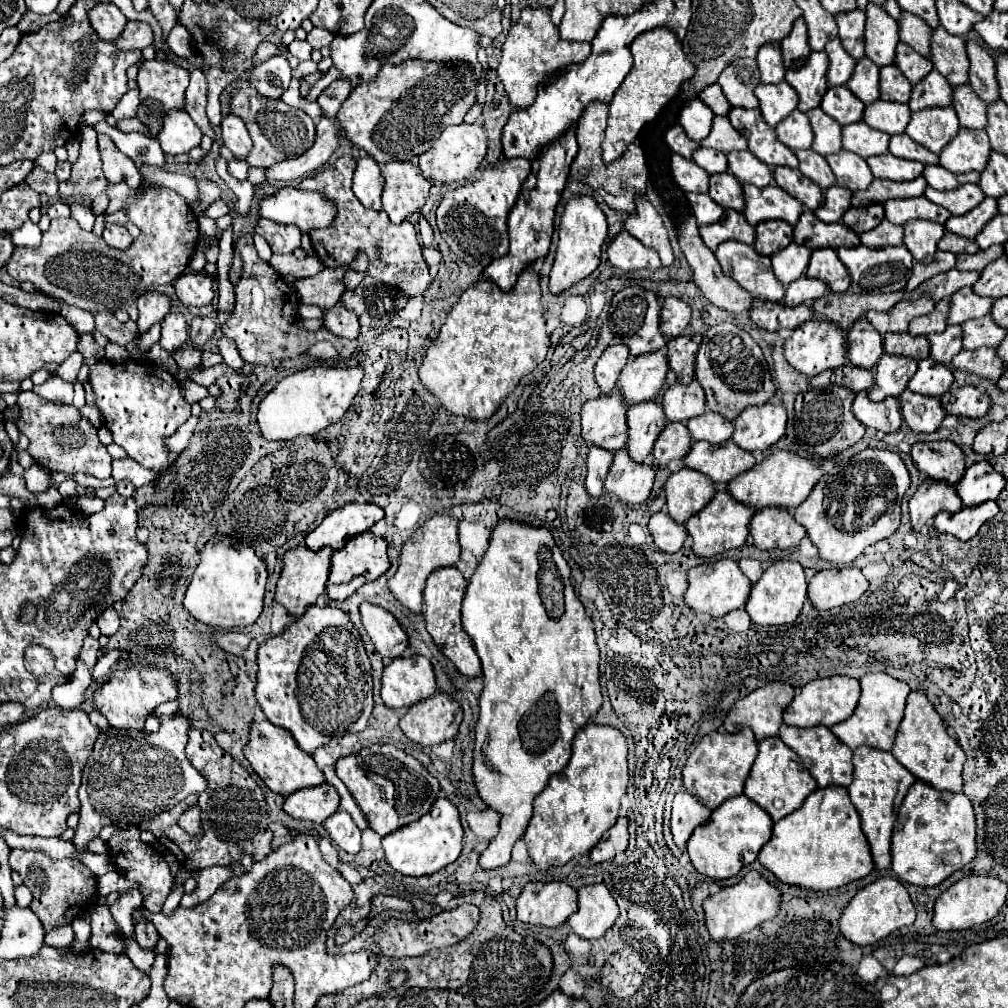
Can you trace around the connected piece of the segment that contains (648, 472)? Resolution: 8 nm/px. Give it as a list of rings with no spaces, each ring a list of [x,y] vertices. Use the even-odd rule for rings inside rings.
[[[625,449],[617,451],[613,465],[605,477],[605,491],[617,495],[627,505],[643,503],[653,487],[653,467],[631,461]]]

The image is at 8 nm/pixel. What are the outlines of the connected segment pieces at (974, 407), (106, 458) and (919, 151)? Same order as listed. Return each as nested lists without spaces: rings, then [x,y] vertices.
[[[973,385],[961,387],[961,389],[951,389],[941,397],[941,405],[945,409],[945,413],[955,415],[955,417],[969,417],[969,419],[979,419],[983,417],[991,403],[989,403],[989,395]]]
[[[21,391],[17,399],[17,407],[21,415],[17,417],[15,425],[19,433],[29,437],[29,449],[27,453],[35,459],[35,463],[49,473],[63,473],[67,477],[73,477],[77,473],[93,475],[97,479],[111,477],[111,455],[107,453],[107,447],[99,441],[97,429],[79,413],[73,405],[61,405],[61,403],[49,403],[47,399],[41,399],[33,391]]]
[[[901,133],[901,135],[893,135],[891,143],[889,143],[889,151],[897,157],[903,159],[911,159],[911,161],[919,161],[923,165],[939,165],[939,157],[935,153],[931,153],[929,149],[925,149],[923,145],[915,143],[909,135]]]

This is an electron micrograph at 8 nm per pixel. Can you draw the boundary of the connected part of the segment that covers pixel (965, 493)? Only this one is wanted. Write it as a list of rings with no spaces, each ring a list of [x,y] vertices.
[[[989,461],[973,463],[957,483],[957,495],[965,507],[977,507],[995,499],[1005,487],[1005,477],[993,469]]]

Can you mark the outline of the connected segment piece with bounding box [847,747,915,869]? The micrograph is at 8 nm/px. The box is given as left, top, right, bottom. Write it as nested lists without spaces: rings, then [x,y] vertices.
[[[859,747],[853,751],[853,783],[847,787],[851,795],[851,803],[859,811],[863,833],[871,845],[871,855],[875,861],[875,869],[891,867],[891,833],[893,823],[897,819],[897,811],[907,795],[907,789],[913,785],[915,777],[889,753],[873,747]]]

